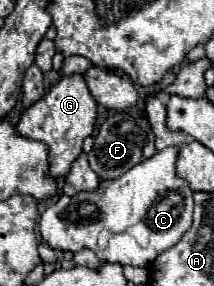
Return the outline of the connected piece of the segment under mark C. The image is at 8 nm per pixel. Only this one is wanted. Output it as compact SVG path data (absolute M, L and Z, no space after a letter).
M167 147L157 151L153 157L141 161L137 167L131 167L125 175L117 179L105 179L99 183L95 191L81 191L73 197L61 195L57 203L45 209L39 221L39 233L43 241L51 249L71 251L77 253L81 249L91 249L95 255L105 263L119 263L119 265L133 265L149 269L153 259L167 251L185 235L185 231L193 223L193 191L185 179L181 179L175 171L179 147Z

